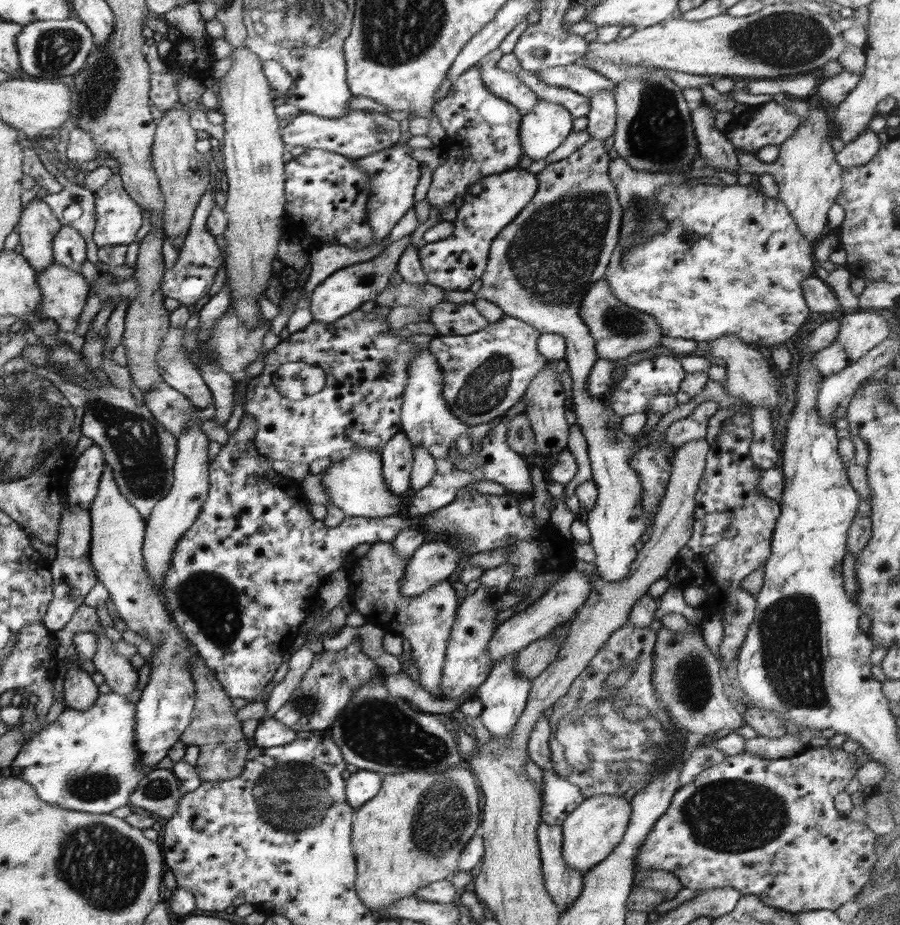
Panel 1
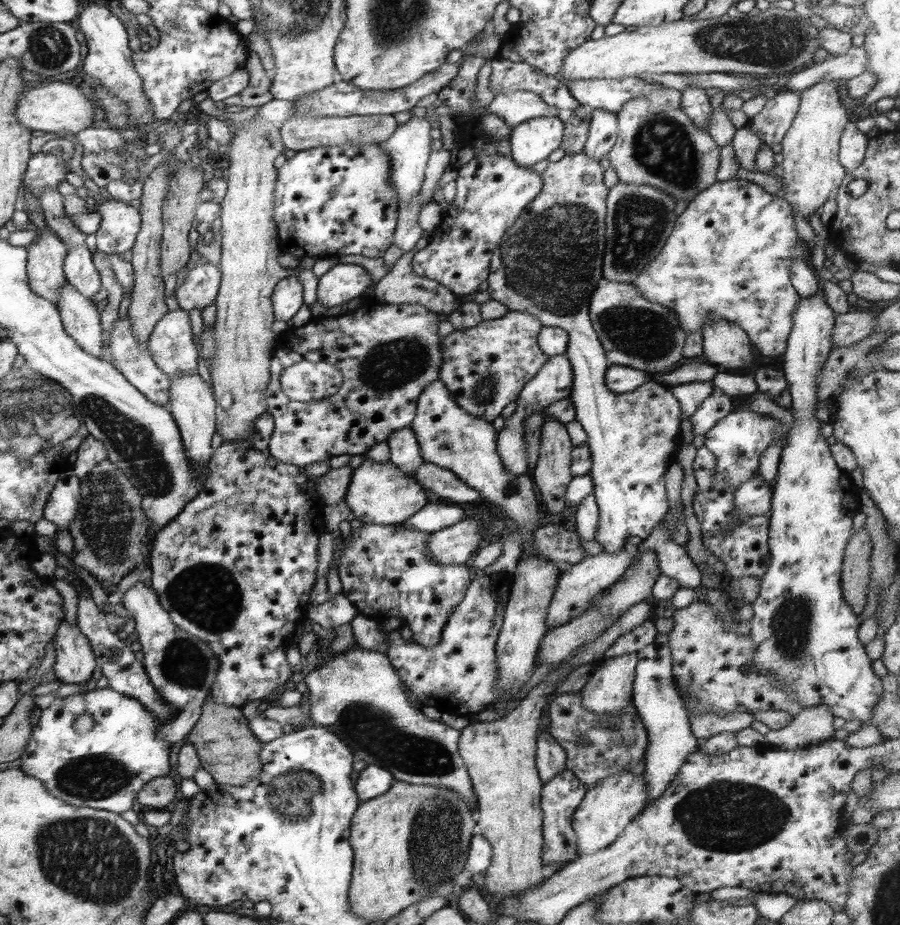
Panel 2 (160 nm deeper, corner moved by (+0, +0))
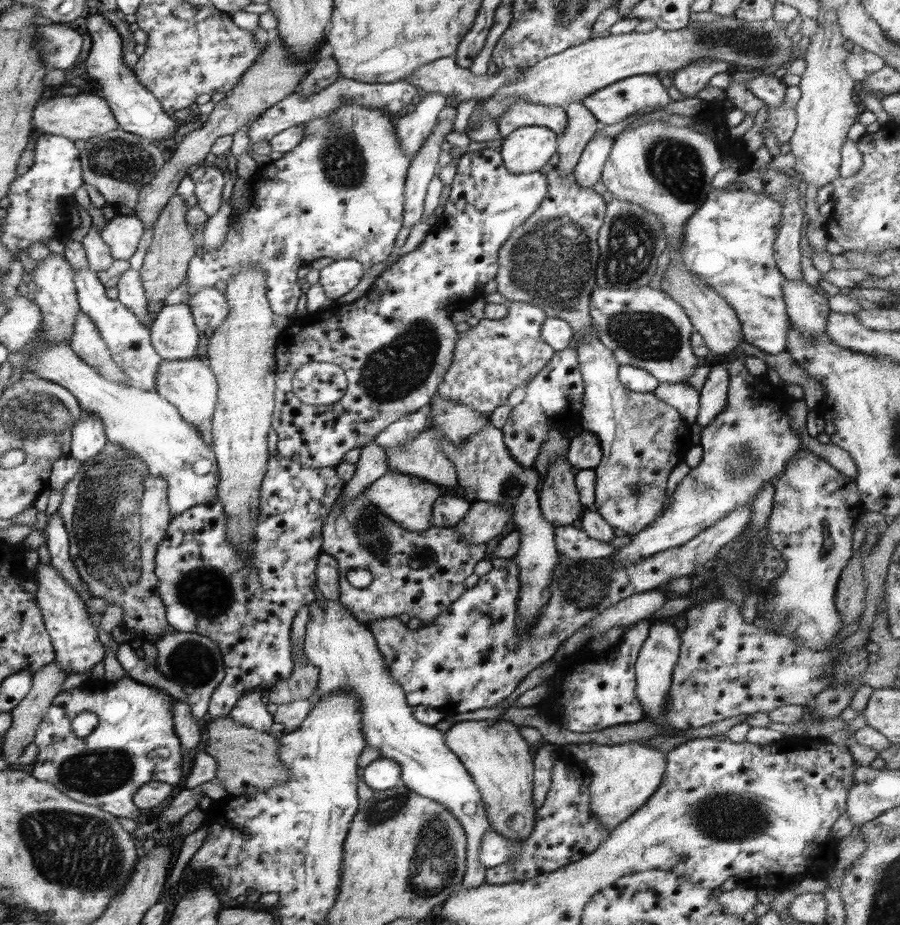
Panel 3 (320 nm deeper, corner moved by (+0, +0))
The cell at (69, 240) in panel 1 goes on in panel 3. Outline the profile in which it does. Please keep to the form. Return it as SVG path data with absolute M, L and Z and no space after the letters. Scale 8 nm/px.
M74 268L74 270L81 312L87 314L96 325L100 336L109 346L113 359L127 374L128 384L144 391L155 391L155 376L163 358L152 346L151 330L146 328L138 316L128 310L118 299L108 298L106 288L100 283L96 271L90 268Z

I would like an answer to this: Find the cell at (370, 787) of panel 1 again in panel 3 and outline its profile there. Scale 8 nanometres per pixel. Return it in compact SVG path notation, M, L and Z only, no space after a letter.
M378 757L364 767L362 780L374 791L388 790L401 784L400 765L390 757Z

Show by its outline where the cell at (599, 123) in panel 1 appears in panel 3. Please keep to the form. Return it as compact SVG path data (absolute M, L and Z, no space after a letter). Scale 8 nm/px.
M594 137L583 150L573 175L578 186L593 186L601 180L606 159L610 154L614 138Z

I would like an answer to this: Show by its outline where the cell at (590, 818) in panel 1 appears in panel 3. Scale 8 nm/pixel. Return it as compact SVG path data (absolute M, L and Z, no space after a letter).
M630 742L617 745L584 743L566 745L566 752L584 763L591 772L590 806L596 820L611 832L621 822L630 818L658 790L667 767L664 752L646 742Z

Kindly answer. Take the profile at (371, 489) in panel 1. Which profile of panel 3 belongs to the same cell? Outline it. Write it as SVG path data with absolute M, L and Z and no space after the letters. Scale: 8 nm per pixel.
M388 471L362 493L362 496L376 507L381 513L401 524L402 528L409 530L412 534L428 530L433 526L433 506L440 499L440 487L426 482L417 476L402 474L398 471Z

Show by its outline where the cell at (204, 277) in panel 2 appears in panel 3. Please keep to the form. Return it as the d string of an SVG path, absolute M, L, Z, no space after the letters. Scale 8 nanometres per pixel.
M207 286L200 292L190 296L187 305L190 307L195 325L201 332L205 331L207 328L216 330L223 322L225 322L229 315L229 304L227 303L226 295L222 288L214 286Z

